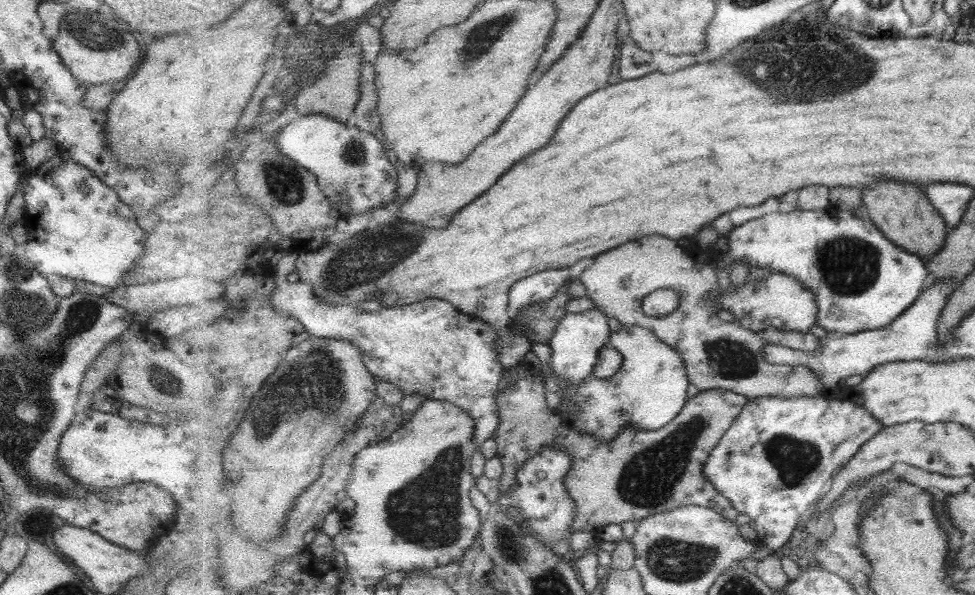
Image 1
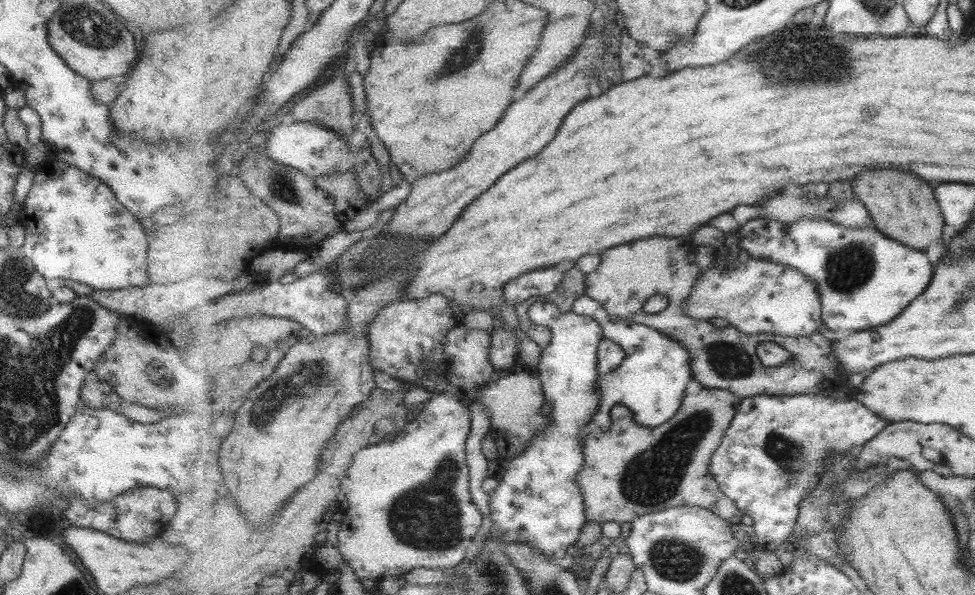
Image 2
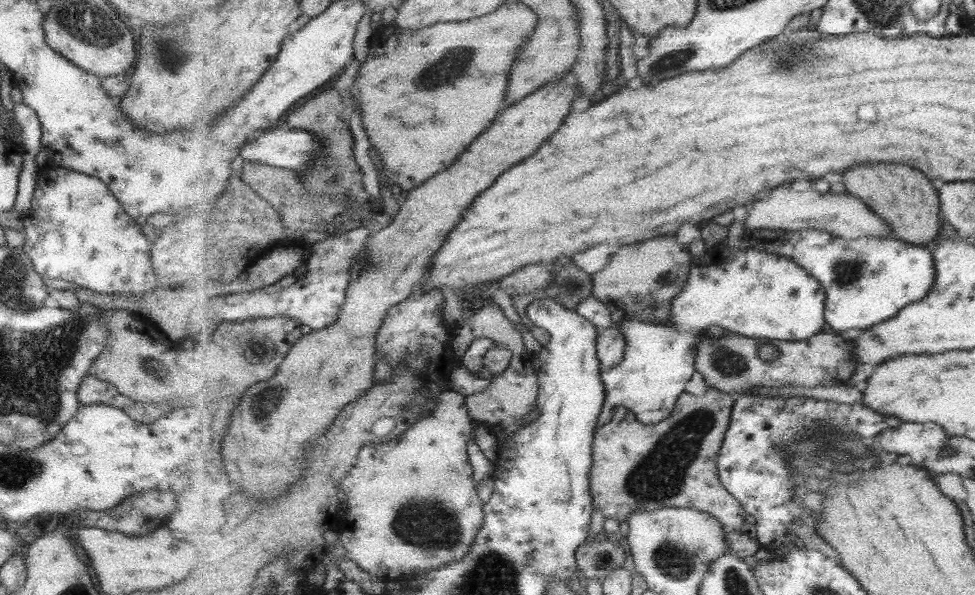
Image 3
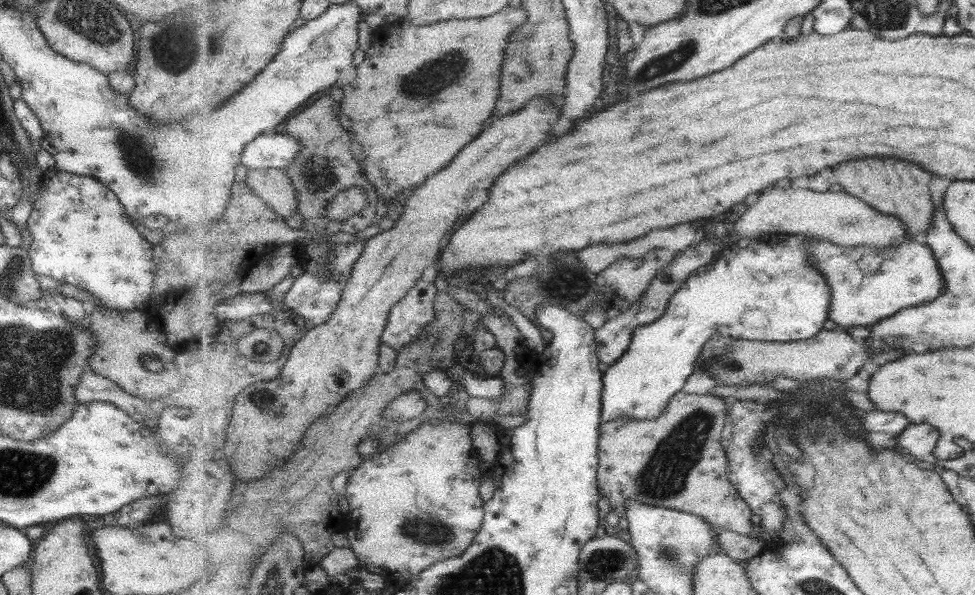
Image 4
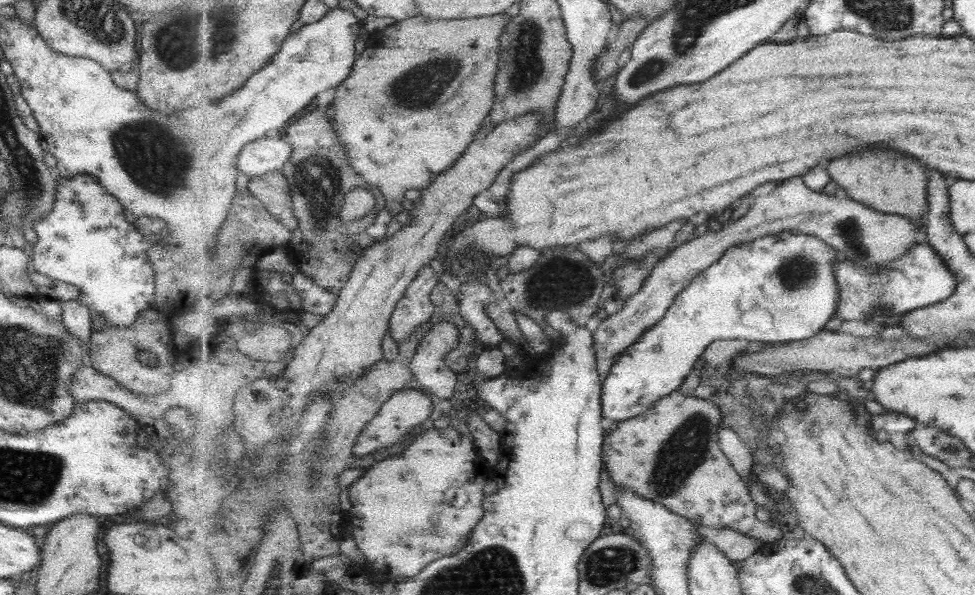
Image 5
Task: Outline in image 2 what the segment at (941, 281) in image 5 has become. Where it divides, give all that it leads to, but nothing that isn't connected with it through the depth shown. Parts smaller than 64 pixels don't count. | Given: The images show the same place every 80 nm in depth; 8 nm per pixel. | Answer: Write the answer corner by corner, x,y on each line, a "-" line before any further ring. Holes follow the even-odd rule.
753,220
736,231
742,255
786,264
805,273
813,281
821,295
822,318
831,330
866,331
892,322
919,295
922,295
936,274
936,265
929,263
923,250
893,240
876,227
845,228
827,220
799,220
784,223
777,220

